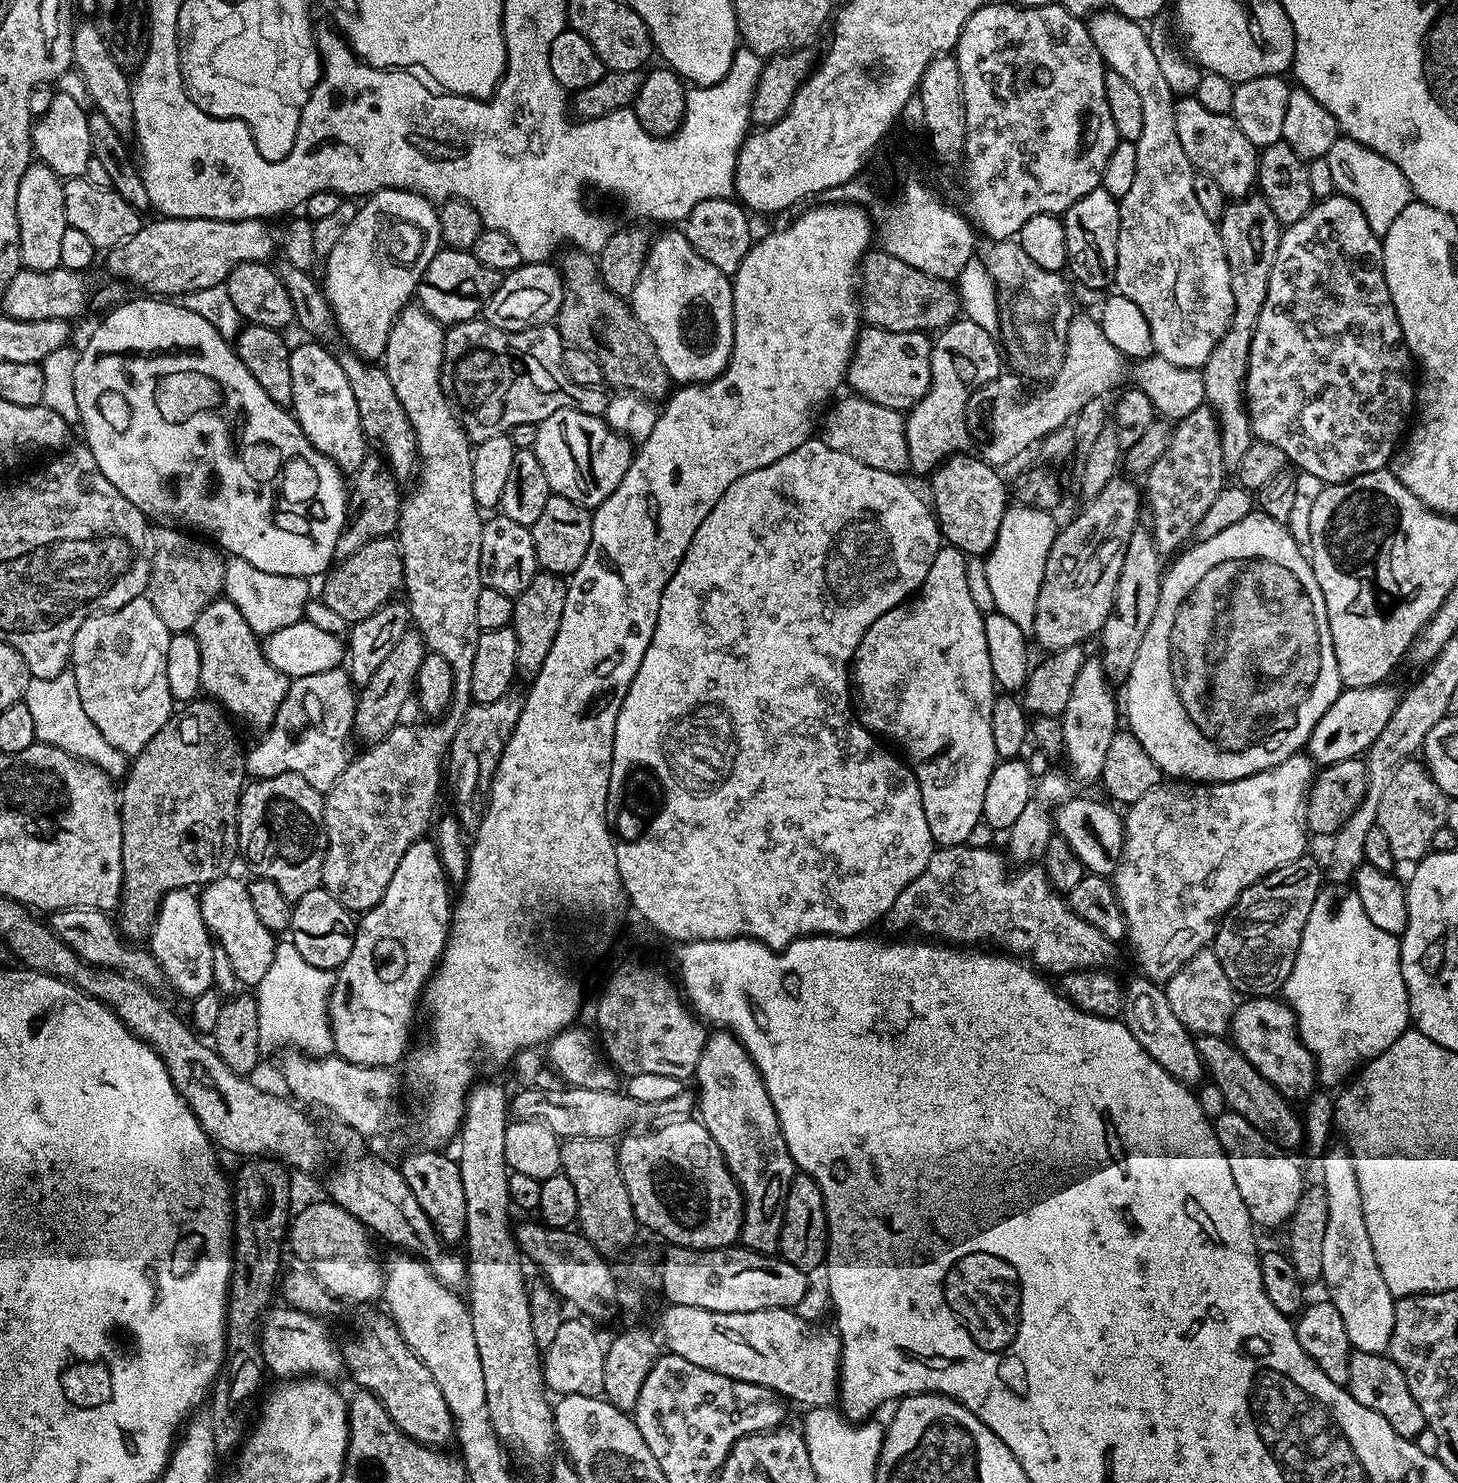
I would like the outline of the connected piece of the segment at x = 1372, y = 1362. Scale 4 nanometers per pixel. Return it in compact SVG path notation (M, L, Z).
M1353 1351L1350 1358L1350 1378L1346 1387L1354 1402L1358 1402L1366 1410L1374 1410L1374 1414L1382 1414L1382 1418L1390 1422L1394 1434L1411 1441L1420 1438L1416 1436L1425 1435L1426 1425L1422 1410L1418 1402L1414 1402L1414 1394L1410 1394L1410 1386L1406 1386L1406 1378L1391 1356Z

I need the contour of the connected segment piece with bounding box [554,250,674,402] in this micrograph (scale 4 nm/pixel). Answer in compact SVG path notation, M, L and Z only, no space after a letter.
M564 250L559 253L558 267L560 275L564 278L564 297L554 324L559 328L565 345L578 350L586 350L586 354L590 354L590 358L594 358L594 362L602 366L604 384L609 389L637 392L647 400L663 401L669 395L674 382L668 376L666 366L662 366L662 358L658 358L658 350L650 334L646 334L642 322L638 322L638 318L633 314L631 303L625 297L614 294L600 281L600 266L597 257L591 252Z

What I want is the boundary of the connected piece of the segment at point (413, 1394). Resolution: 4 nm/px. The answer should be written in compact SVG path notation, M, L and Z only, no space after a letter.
M364 1306L356 1320L356 1337L342 1348L342 1364L352 1375L357 1389L373 1392L382 1402L386 1414L411 1440L429 1446L444 1446L454 1440L454 1425L450 1406L434 1382L434 1374L426 1370L422 1358L410 1350L391 1316Z

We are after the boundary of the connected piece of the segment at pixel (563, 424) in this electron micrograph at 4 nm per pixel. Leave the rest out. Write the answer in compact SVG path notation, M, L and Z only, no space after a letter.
M554 410L550 418L541 420L538 424L538 442L534 442L531 449L546 474L546 482L550 482L553 494L570 498L570 502L589 510L596 509L606 502L606 498L610 498L610 494L614 494L634 455L633 441L608 427L601 417L582 414L578 410Z

